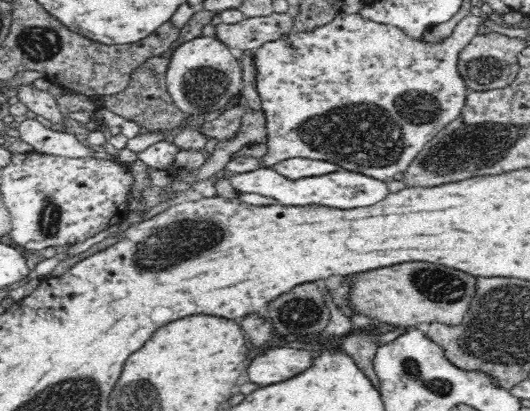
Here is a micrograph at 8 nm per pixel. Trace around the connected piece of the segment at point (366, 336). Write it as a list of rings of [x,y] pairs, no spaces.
[[[352,331],[345,337],[342,348],[350,357],[353,363],[356,363],[360,372],[364,373],[373,385],[380,392],[380,378],[375,373],[373,359],[378,349],[378,336],[380,333],[354,332]]]

